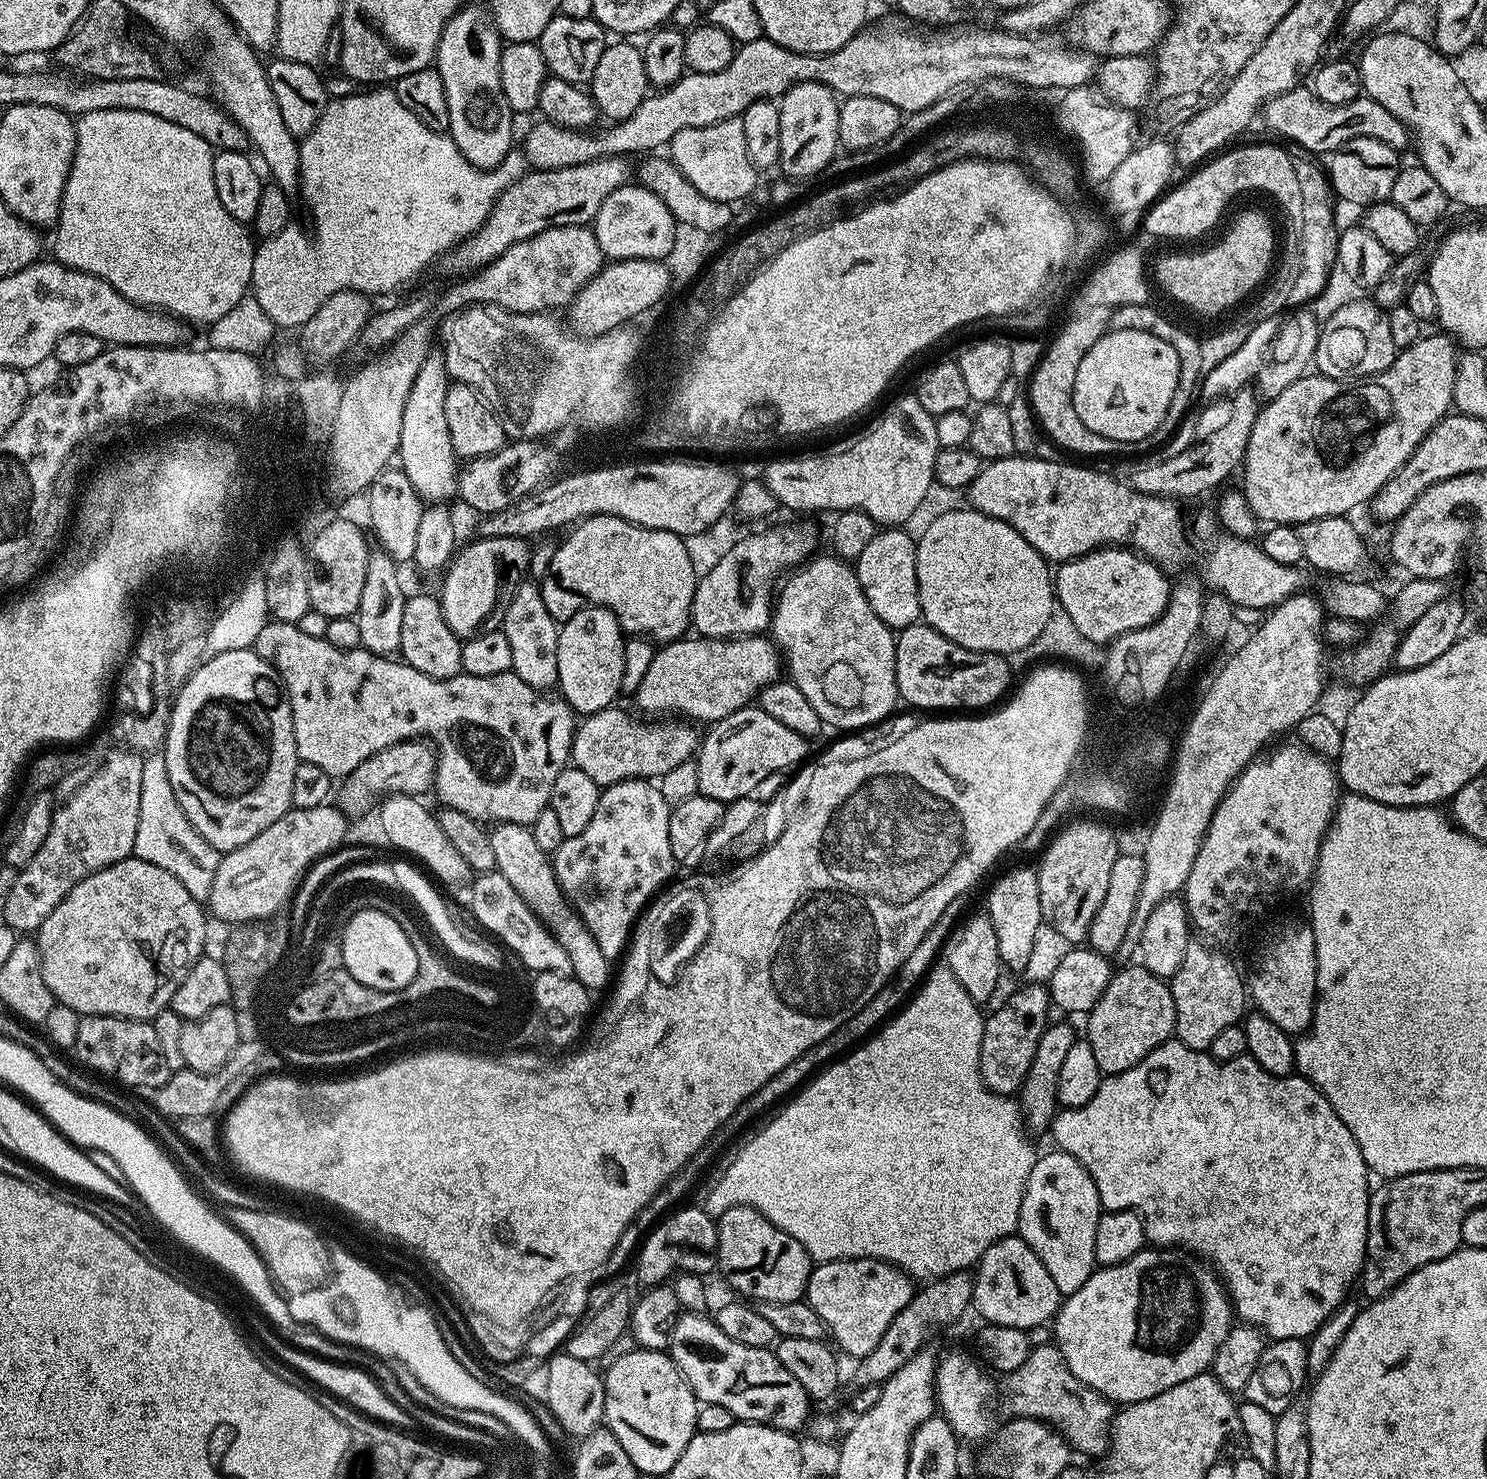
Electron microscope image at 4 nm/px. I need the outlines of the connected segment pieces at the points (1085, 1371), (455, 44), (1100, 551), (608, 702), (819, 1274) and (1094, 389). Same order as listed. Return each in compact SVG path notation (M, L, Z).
M1145 1246L1126 1262L1100 1266L1092 1277L1074 1294L1061 1303L1054 1317L1056 1337L1054 1343L1059 1348L1070 1374L1098 1394L1117 1405L1142 1402L1209 1371L1218 1346L1234 1326L1232 1301L1228 1299L1223 1284L1215 1271L1203 1259L1183 1250L1157 1250Z
M469 3L459 9L446 22L442 30L442 38L436 47L434 67L442 78L442 86L446 86L446 106L450 106L450 122L448 135L452 137L458 150L476 168L496 168L506 158L506 154L513 151L512 119L514 113L508 107L508 99L502 94L502 78L500 77L500 49L502 37L496 31L496 26L487 7Z
M1123 546L1097 548L1095 552L1088 552L1077 560L1065 560L1057 568L1060 569L1055 569L1054 572L1054 596L1059 607L1070 614L1080 633L1101 646L1107 645L1124 632L1133 632L1147 624L1153 624L1168 605L1170 580L1164 569L1131 548Z
M581 606L569 620L559 625L558 638L558 692L573 712L581 717L591 716L617 703L616 695L622 692L622 670L624 669L625 633L620 630L618 618L610 610L595 606Z
M858 1258L817 1263L808 1279L806 1299L824 1323L830 1340L832 1336L831 1343L841 1353L859 1358L868 1356L878 1346L882 1334L886 1334L886 1326L898 1318L898 1310L910 1302L913 1294L914 1281L907 1272L885 1260Z
M1123 328L1117 332L1109 330L1104 333L1102 338L1098 338L1098 342L1094 342L1094 346L1090 346L1090 350L1082 358L1082 366L1078 366L1078 378L1074 378L1074 410L1078 414L1078 418L1082 418L1082 422L1086 422L1086 426L1090 430L1094 430L1094 434L1102 434L1102 438L1117 440L1121 446L1139 445L1141 440L1155 437L1158 426L1166 418L1166 410L1170 410L1170 402L1174 402L1174 390L1178 390L1179 373L1178 353L1174 350L1174 346L1170 346L1170 342L1162 342L1162 338L1158 338L1154 334L1133 328Z

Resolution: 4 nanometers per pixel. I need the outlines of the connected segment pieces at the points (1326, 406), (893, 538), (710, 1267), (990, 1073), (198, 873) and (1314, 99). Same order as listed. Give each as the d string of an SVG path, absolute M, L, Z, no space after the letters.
M1447 334L1439 335L1440 336L1421 335L1420 339L1415 340L1409 348L1397 351L1393 364L1382 373L1384 384L1379 384L1378 381L1380 380L1376 378L1335 380L1334 378L1319 374L1309 374L1302 377L1298 382L1294 382L1294 386L1286 386L1286 390L1282 390L1282 394L1278 394L1278 398L1267 401L1267 403L1257 411L1256 421L1250 430L1248 449L1244 455L1244 462L1242 465L1242 476L1244 472L1242 491L1246 502L1250 502L1250 510L1254 510L1254 514L1260 521L1267 522L1269 525L1291 524L1295 526L1310 522L1314 518L1352 514L1352 511L1354 511L1359 504L1367 505L1372 497L1376 496L1378 490L1382 490L1382 486L1386 486L1388 479L1406 463L1410 458L1410 454L1414 454L1414 450L1420 445L1422 438L1426 438L1426 434L1430 429L1432 429L1439 420L1449 415L1450 409L1453 407L1458 345L1451 336Z
M888 526L877 531L874 538L866 545L866 550L854 561L856 577L862 586L862 594L866 594L866 602L870 602L870 610L882 618L882 622L893 630L908 628L921 619L920 595L918 594L918 578L916 577L916 540L908 537L904 530L896 526Z
M703 1207L683 1208L663 1217L639 1245L634 1268L636 1264L636 1276L644 1283L644 1286L665 1283L677 1270L681 1273L691 1272L703 1278L708 1276L707 1272L717 1271L718 1230L716 1220L710 1214L706 1214Z
M1043 983L1028 984L1020 988L993 1016L984 1022L982 1050L980 1051L980 1073L991 1092L1003 1096L1019 1093L1022 1082L1034 1062L1034 1050L1038 1050L1038 1038L1042 1038L1045 1028L1050 1023L1048 1017L1050 997Z
M160 754L147 757L142 766L142 802L138 806L138 834L132 851L135 859L150 862L166 870L166 874L174 874L194 899L207 901L222 853L190 826L190 818L186 818L182 806L178 806L178 798L174 798L174 786L170 786L170 774L166 774L166 762Z
M1297 86L1269 100L1262 109L1263 116L1278 135L1301 144L1308 152L1331 154L1354 138L1374 138L1397 150L1404 150L1410 144L1408 127L1398 122L1398 118L1394 118L1386 106L1374 102L1366 95L1351 100L1349 104L1327 104L1316 96L1311 87Z

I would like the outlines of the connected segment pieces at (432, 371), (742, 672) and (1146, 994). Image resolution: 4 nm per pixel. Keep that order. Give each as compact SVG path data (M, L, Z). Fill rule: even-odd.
M431 351L416 374L402 414L402 430L398 448L398 462L415 492L425 503L447 503L458 494L457 477L460 464L450 432L446 425L445 398L450 377L445 370L444 355Z
M697 635L696 640L688 639L669 640L656 648L654 662L650 662L650 670L646 670L646 678L642 678L642 686L638 686L634 694L637 706L642 711L649 712L652 715L649 717L660 718L671 714L688 722L701 720L704 726L711 726L722 718L749 707L757 699L761 688L781 679L780 649L767 635L738 636L730 640L711 640L708 636Z
M1142 966L1113 971L1106 994L1098 998L1092 1011L1087 1013L1086 1039L1094 1050L1101 1073L1116 1076L1130 1070L1146 1054L1173 1039L1176 1031L1176 1011L1171 987L1161 977L1150 974Z

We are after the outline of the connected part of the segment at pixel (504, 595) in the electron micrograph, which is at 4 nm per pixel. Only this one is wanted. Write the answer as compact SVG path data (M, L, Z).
M485 536L476 538L473 544L468 544L459 549L448 561L447 567L442 572L444 581L440 584L438 599L440 609L446 618L446 626L461 642L474 638L478 634L495 632L501 627L504 611L516 587L525 579L528 563L532 557L532 548L527 539L519 536Z

